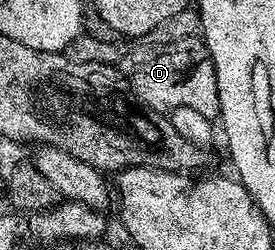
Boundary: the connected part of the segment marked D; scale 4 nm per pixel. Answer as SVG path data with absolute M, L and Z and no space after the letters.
M198 36L186 37L177 43L136 48L119 62L117 68L127 78L131 92L148 109L170 111L177 107L193 107L201 115L215 119L219 115L219 96L215 64L206 45Z

